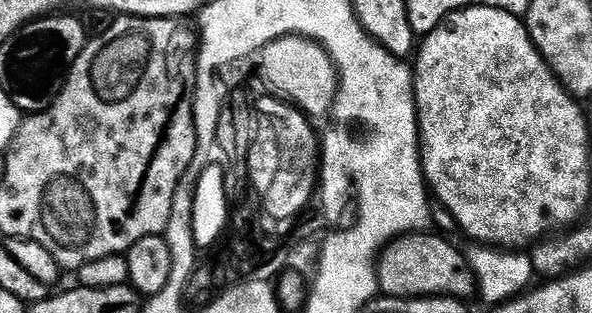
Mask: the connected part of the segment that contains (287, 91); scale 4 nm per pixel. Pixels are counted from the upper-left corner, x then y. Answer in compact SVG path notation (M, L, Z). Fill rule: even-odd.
M282 36L272 41L264 52L264 67L261 72L265 80L285 98L297 105L307 116L326 116L330 109L337 104L340 90L339 72L332 57L322 44L309 38L298 36Z

